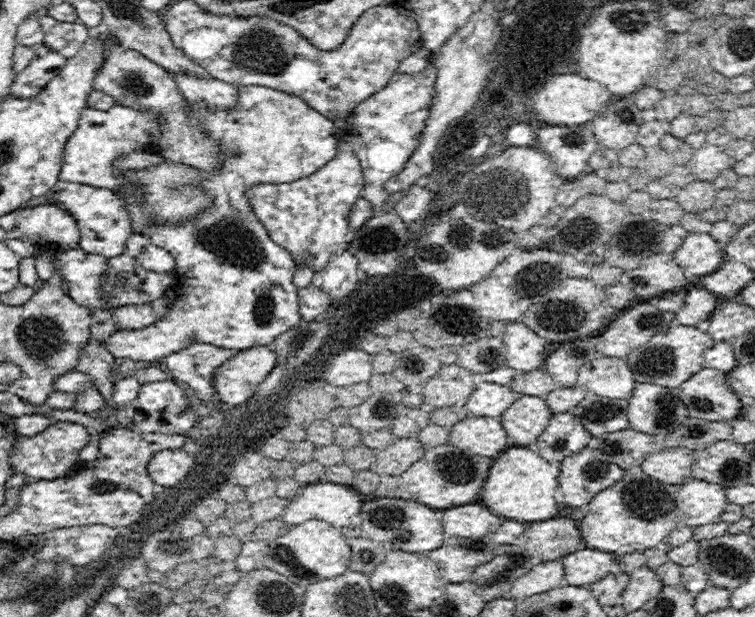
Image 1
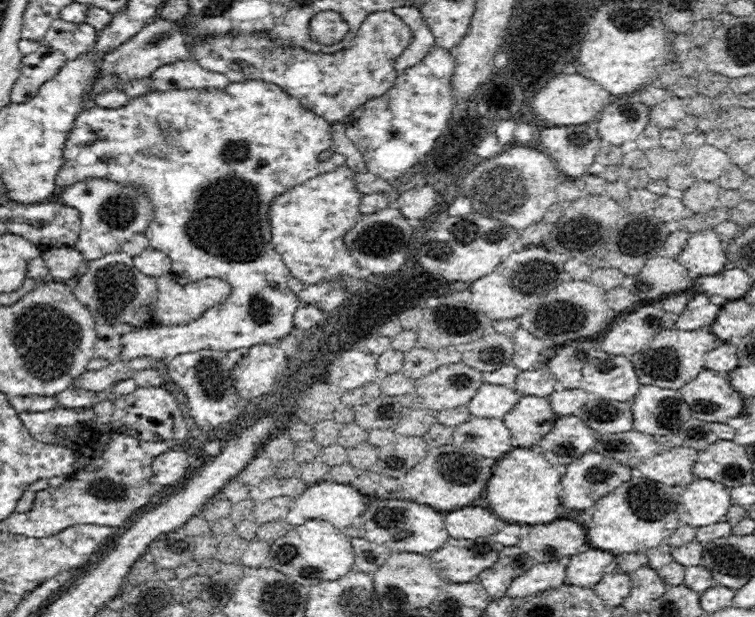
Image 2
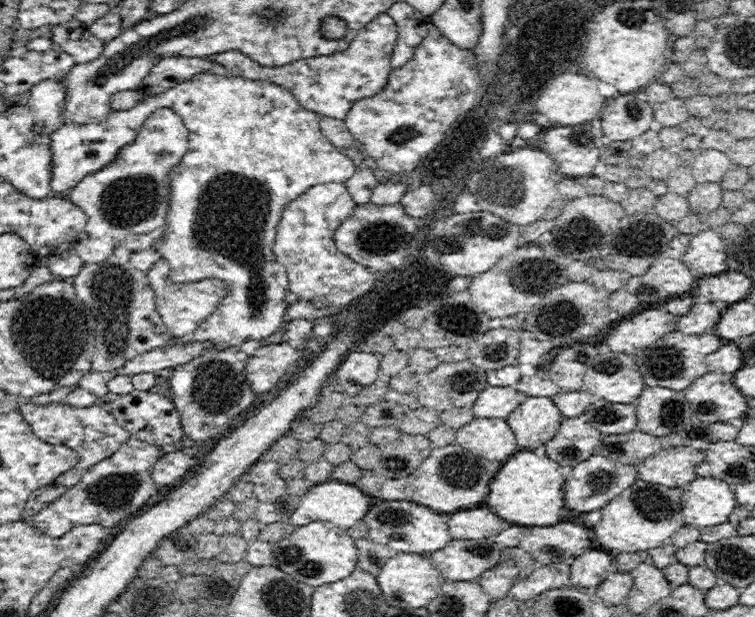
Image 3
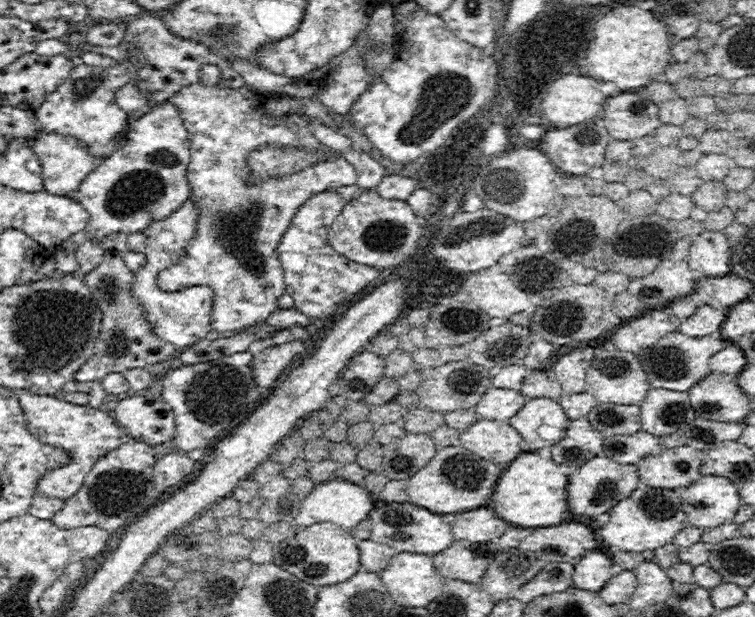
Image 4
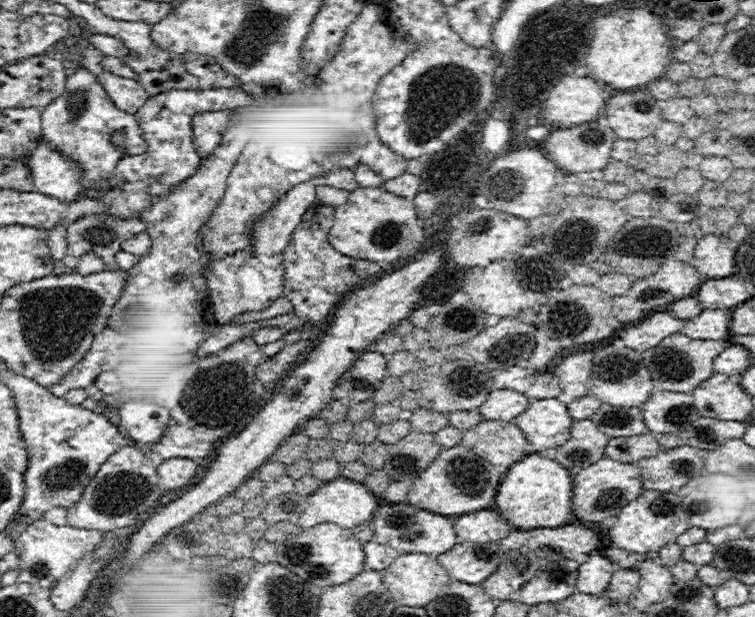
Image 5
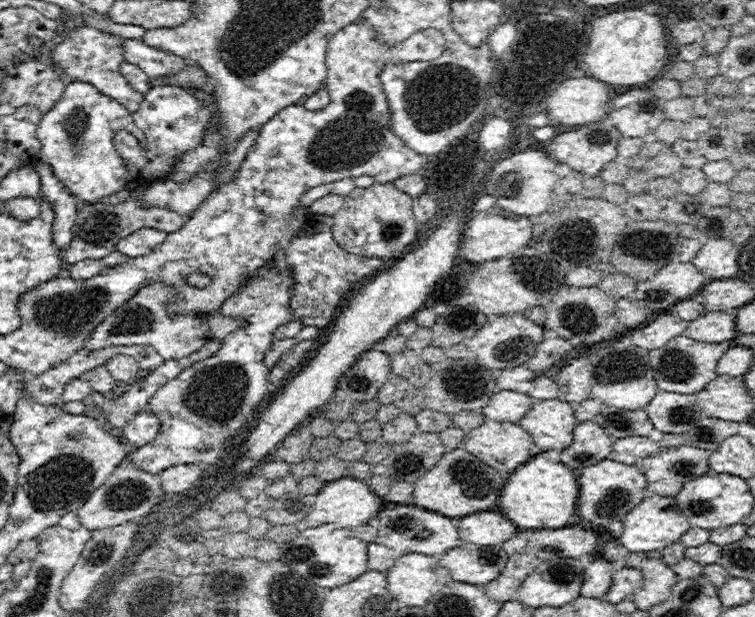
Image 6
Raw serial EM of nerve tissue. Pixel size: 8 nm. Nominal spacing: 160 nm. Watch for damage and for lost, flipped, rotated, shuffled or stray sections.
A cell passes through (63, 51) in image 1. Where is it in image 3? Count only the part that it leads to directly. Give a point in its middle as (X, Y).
(74, 37)

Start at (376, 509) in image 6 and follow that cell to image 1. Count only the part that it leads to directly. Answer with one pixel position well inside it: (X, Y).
(335, 503)

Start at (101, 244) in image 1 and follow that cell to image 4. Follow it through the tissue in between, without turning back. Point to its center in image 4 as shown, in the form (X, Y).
(145, 181)

